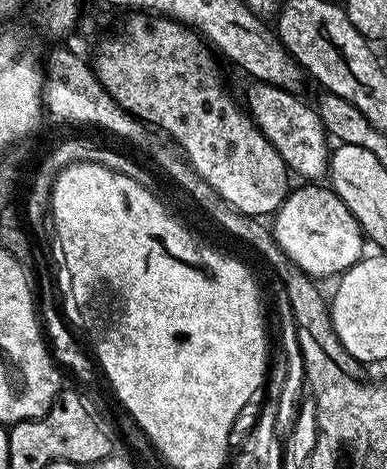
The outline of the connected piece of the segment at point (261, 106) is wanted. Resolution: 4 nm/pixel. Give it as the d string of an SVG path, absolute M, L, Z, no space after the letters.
M260 82L252 86L254 88L249 92L247 111L257 123L259 131L268 138L271 146L275 146L290 173L297 175L298 172L305 176L301 178L309 182L320 181L329 171L331 144L325 127L317 117L316 107L312 103L304 104L297 94L287 88L276 88L273 84Z

